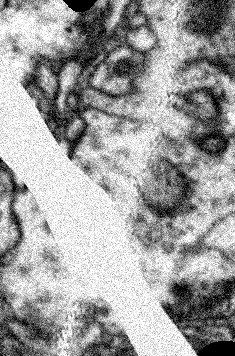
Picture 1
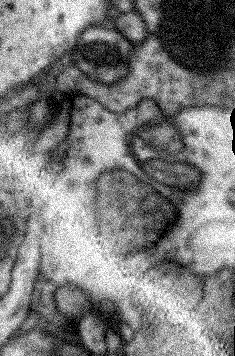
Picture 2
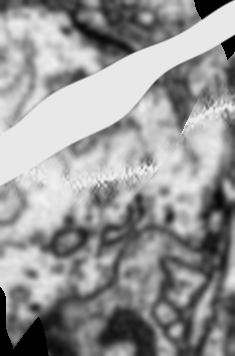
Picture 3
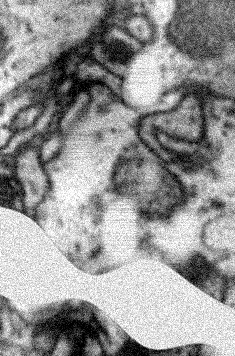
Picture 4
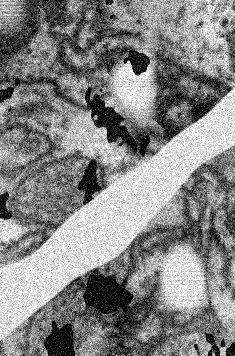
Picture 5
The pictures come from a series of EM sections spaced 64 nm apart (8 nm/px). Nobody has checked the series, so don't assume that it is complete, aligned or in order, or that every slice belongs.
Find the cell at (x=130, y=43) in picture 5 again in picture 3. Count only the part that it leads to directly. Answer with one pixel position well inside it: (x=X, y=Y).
(x=185, y=282)

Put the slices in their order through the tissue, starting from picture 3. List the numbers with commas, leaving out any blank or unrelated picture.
3, 1, 4, 2, 5

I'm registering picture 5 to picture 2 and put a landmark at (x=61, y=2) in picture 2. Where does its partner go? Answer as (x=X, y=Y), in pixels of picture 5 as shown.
(x=168, y=3)

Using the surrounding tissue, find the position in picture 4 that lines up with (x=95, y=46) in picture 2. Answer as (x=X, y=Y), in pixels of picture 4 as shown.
(x=120, y=44)

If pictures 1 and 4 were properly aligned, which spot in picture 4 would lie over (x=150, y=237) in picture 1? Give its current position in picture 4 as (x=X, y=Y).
(x=143, y=230)

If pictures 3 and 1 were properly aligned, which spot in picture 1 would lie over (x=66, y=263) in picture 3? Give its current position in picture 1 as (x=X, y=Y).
(x=214, y=120)

